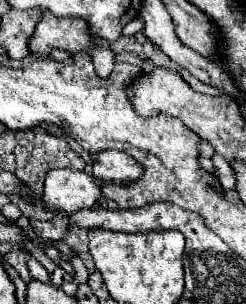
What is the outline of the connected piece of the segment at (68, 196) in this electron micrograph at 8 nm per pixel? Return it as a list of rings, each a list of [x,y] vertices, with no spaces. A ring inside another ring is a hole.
[[[51,169],[45,177],[43,205],[67,215],[93,207],[101,197],[101,183],[77,169]]]

